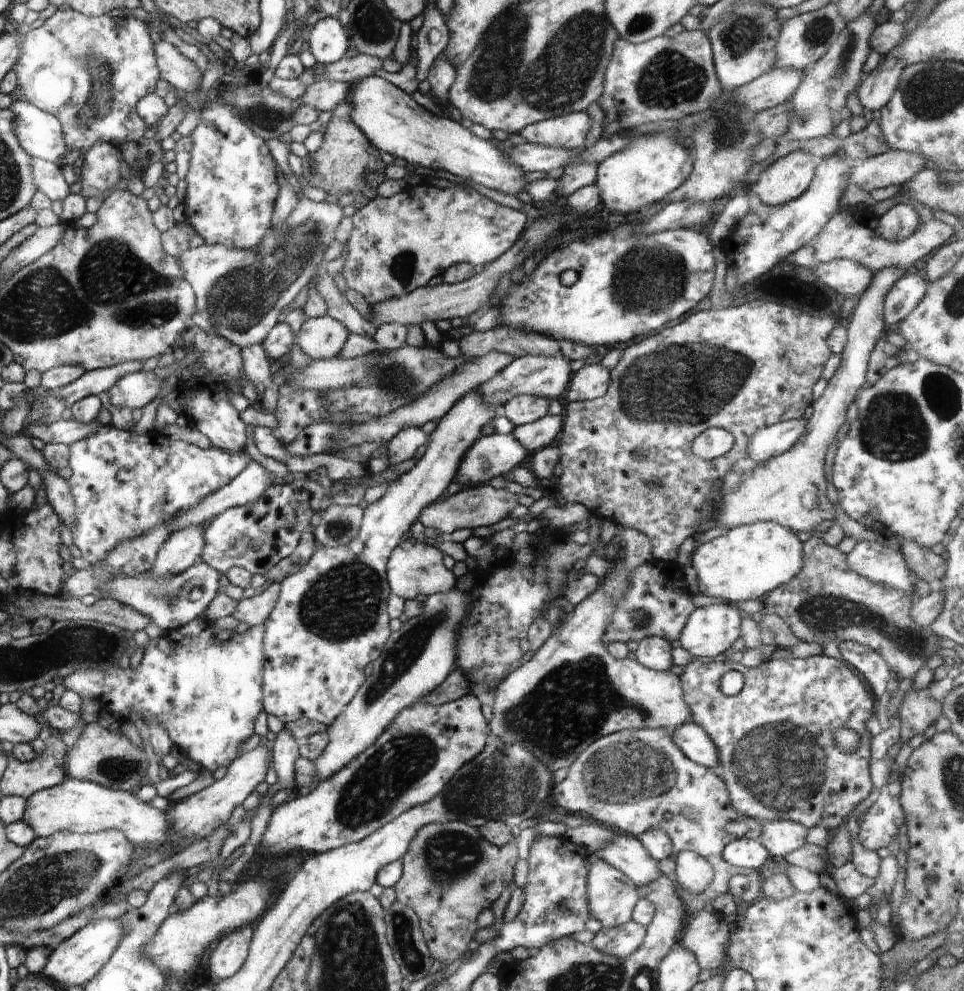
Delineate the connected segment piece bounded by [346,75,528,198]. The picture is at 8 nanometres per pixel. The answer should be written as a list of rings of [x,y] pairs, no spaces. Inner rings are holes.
[[[372,75],[357,81],[354,86],[350,86],[346,101],[352,106],[352,122],[377,149],[388,152],[395,158],[402,158],[408,164],[417,164],[419,170],[433,167],[447,170],[454,176],[473,180],[480,186],[525,198],[522,187],[528,183],[523,179],[524,173],[507,161],[503,148],[478,138],[454,118],[433,115],[416,103],[412,95],[387,80]]]

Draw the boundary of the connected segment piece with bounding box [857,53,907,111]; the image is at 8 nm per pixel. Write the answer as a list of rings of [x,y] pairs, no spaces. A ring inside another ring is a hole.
[[[890,53],[883,56],[879,65],[861,78],[857,93],[862,106],[872,111],[881,109],[892,98],[906,66],[904,61],[897,61]]]

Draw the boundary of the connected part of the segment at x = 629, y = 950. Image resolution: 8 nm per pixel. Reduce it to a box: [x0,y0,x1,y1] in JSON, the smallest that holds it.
[590,920,646,959]

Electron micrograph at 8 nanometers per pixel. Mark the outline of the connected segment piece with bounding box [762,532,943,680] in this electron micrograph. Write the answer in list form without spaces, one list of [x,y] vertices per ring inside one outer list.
[[[820,533],[804,536],[803,540],[803,565],[800,572],[786,584],[771,590],[764,598],[764,612],[777,614],[782,617],[790,627],[792,633],[802,642],[816,643],[822,648],[829,642],[856,642],[868,646],[873,652],[878,652],[898,679],[914,680],[916,672],[925,668],[926,662],[934,655],[943,653],[940,647],[940,638],[930,627],[918,626],[910,618],[910,610],[917,596],[910,598],[898,590],[890,590],[859,576],[846,566],[846,555],[836,547],[825,543]]]

